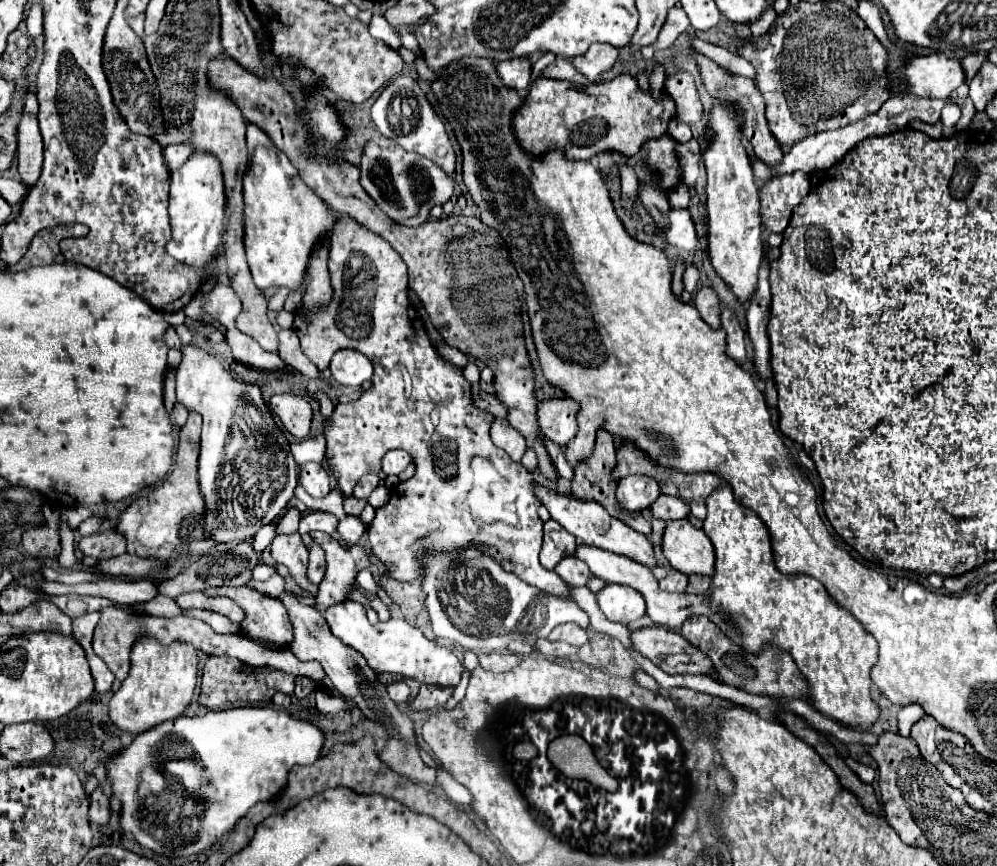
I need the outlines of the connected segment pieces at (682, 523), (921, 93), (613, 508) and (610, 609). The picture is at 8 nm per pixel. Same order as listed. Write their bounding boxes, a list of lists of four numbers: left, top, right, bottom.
[[664,519,714,575],[902,55,966,99],[572,429,652,535],[596,585,646,625]]

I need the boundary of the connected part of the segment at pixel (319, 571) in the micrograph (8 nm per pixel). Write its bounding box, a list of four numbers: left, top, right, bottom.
[306,543,326,585]

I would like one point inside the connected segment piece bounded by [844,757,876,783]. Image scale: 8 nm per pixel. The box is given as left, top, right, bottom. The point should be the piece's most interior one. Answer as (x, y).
(866, 773)

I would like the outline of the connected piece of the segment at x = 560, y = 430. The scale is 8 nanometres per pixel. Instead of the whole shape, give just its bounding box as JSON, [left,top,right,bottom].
[538,397,578,447]

